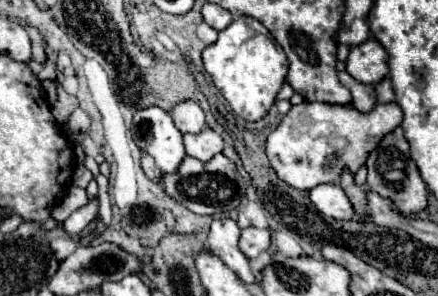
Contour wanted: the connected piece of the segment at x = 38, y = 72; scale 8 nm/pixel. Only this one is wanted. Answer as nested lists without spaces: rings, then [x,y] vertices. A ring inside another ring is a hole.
[[[30,58],[26,64],[34,72],[34,76],[38,76],[40,82],[42,80],[54,80],[56,78],[56,64],[50,58],[46,58],[42,64],[38,64],[38,60]]]

